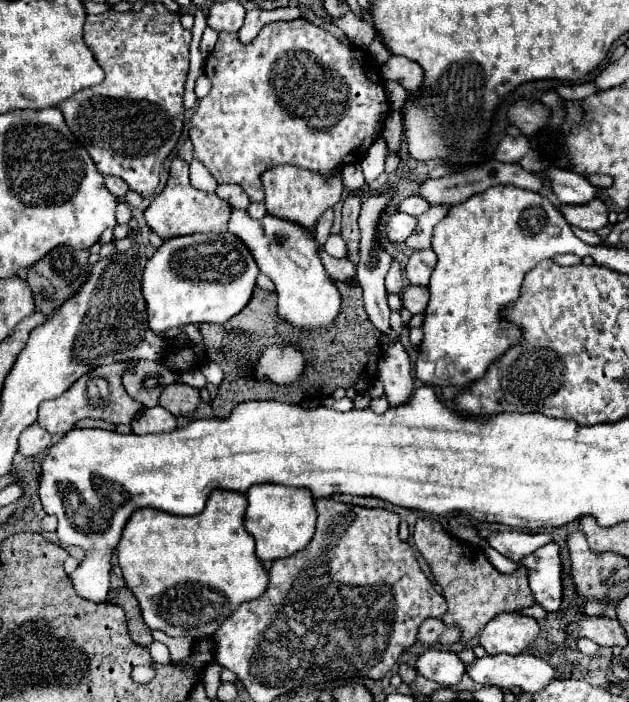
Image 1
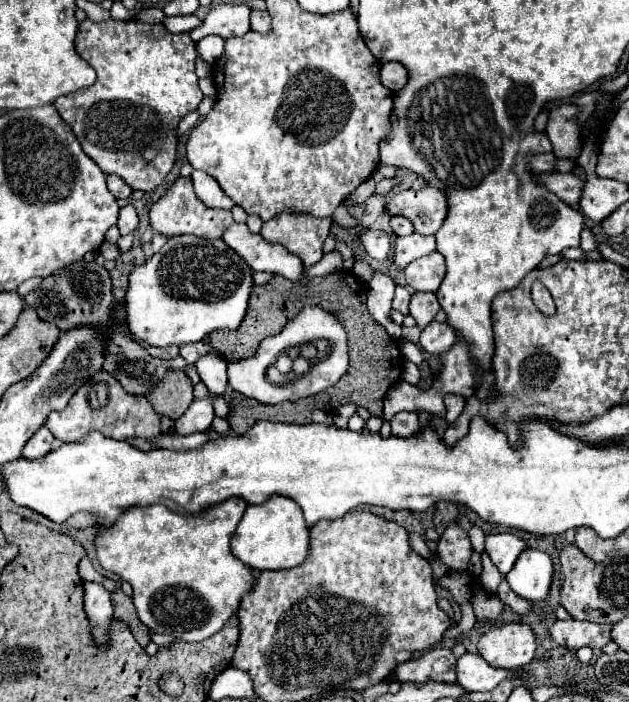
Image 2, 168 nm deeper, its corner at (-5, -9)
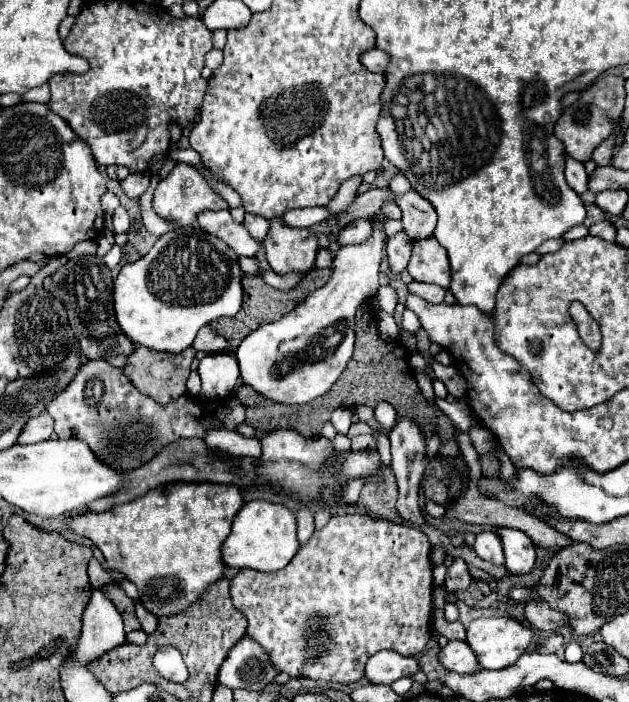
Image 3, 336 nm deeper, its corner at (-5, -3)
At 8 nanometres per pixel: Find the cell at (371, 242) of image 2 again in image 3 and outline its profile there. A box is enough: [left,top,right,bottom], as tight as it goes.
[339,219,373,245]

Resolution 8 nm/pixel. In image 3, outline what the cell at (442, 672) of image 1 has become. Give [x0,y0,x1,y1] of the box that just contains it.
[365,651,421,685]

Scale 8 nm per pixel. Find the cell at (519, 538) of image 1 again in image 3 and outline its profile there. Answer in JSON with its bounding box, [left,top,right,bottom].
[475,531,505,565]

